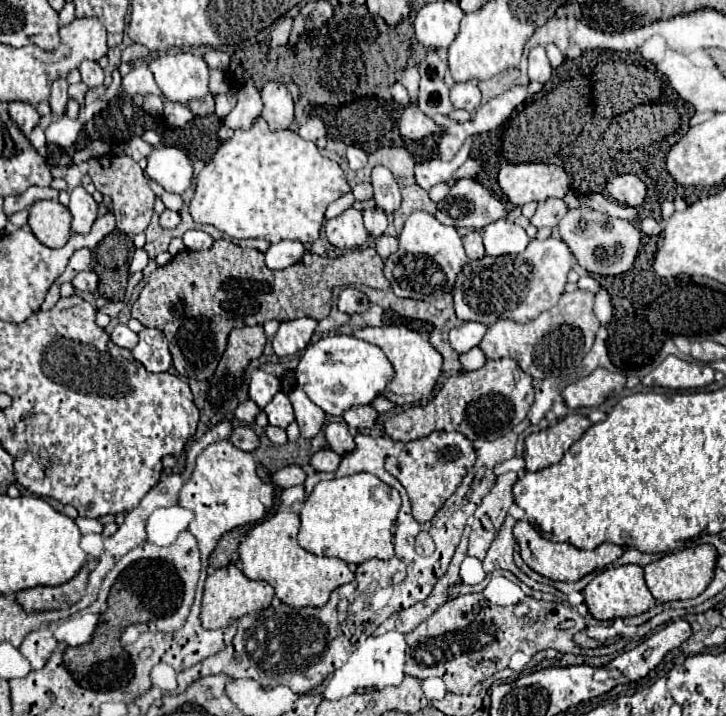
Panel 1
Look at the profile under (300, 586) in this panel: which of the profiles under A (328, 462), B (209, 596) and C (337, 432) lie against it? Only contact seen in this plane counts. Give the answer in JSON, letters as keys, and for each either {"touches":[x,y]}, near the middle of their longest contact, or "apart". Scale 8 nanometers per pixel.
{"A":"apart","B":{"touches":[255,579]},"C":"apart"}

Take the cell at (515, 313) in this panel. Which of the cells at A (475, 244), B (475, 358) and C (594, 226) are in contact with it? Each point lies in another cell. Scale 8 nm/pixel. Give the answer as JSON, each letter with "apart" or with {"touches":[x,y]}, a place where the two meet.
{"A":{"touches":[477,259]},"B":"apart","C":{"touches":[567,246]}}

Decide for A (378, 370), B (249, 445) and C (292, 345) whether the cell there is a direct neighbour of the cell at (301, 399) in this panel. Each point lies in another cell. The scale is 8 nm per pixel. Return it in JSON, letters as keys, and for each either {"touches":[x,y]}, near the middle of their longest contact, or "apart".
{"A":{"touches":[310,400]},"B":"apart","C":"apart"}

